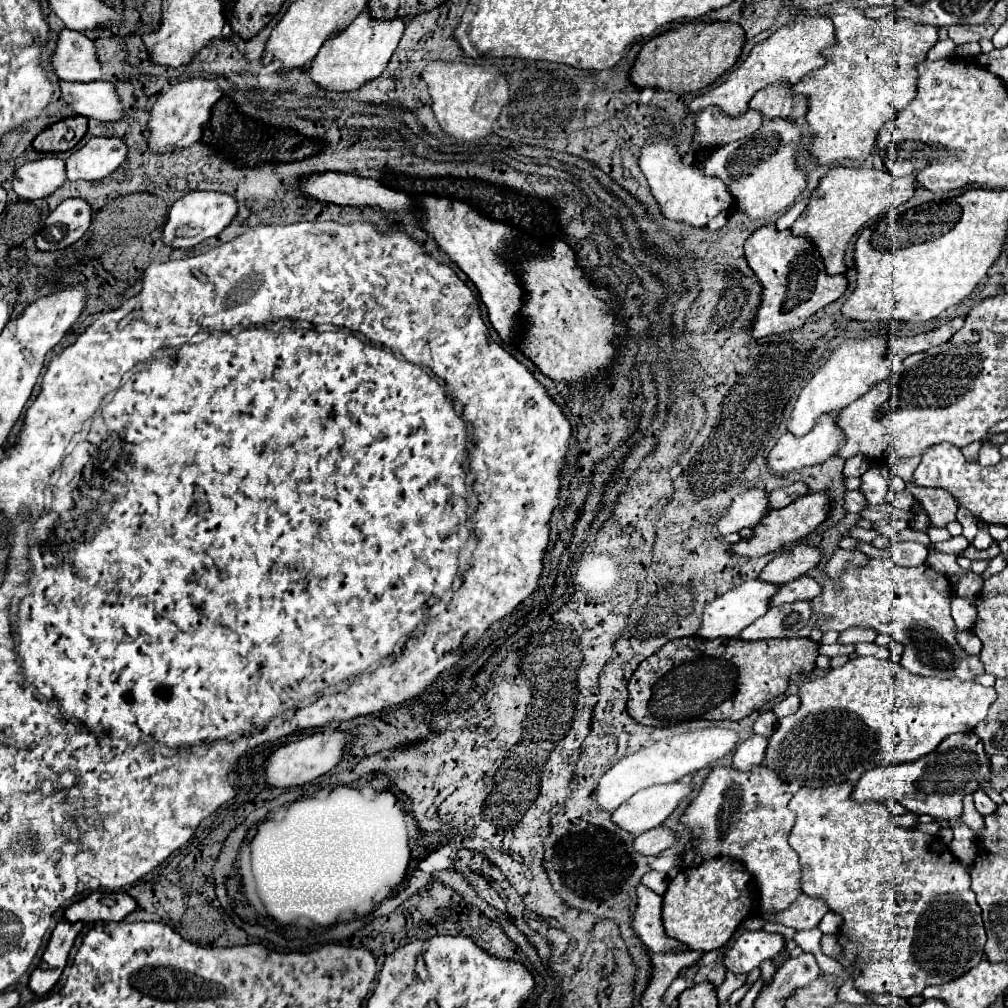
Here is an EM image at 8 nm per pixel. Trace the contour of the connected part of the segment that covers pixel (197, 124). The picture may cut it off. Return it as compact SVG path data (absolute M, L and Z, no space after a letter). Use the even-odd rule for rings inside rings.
M194 78L194 80L180 80L176 86L172 86L166 94L162 94L150 108L150 120L148 120L148 150L155 153L165 153L170 149L183 149L200 140L202 126L208 122L206 116L210 116L212 106L222 98L222 92L216 84L216 80L208 78ZM206 118L206 120L204 120ZM163 148L168 148L161 152Z

